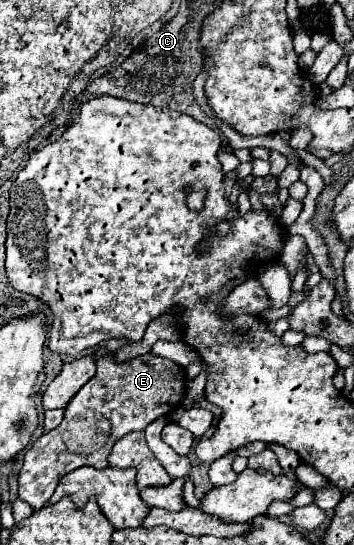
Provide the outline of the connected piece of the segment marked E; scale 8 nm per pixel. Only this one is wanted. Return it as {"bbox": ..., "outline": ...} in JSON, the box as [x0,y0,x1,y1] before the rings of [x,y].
{"bbox":[19,352,185,510],"outline":[[[115,352],[101,356],[97,360],[97,374],[71,398],[63,422],[55,430],[45,432],[25,454],[19,472],[19,498],[33,510],[43,508],[67,472],[81,466],[107,468],[111,448],[121,436],[145,430],[155,418],[167,416],[183,404],[185,380],[185,370],[179,364],[153,354],[125,362],[117,362]]]}

